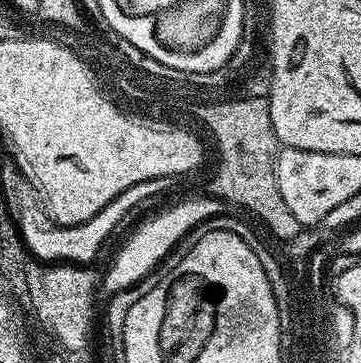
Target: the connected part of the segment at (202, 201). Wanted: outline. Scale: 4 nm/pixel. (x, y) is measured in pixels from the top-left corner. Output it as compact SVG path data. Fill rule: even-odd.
M211 195L202 196L192 196L178 200L170 204L170 207L163 213L141 222L134 229L133 233L118 251L105 277L104 275L102 276L101 289L102 291L104 289L106 296L113 296L117 292L138 284L138 282L156 269L158 264L168 256L172 248L188 235L192 228L208 219L224 216L228 212L229 207L225 201ZM181 207L193 207L193 211L185 211L185 215L181 215Z

